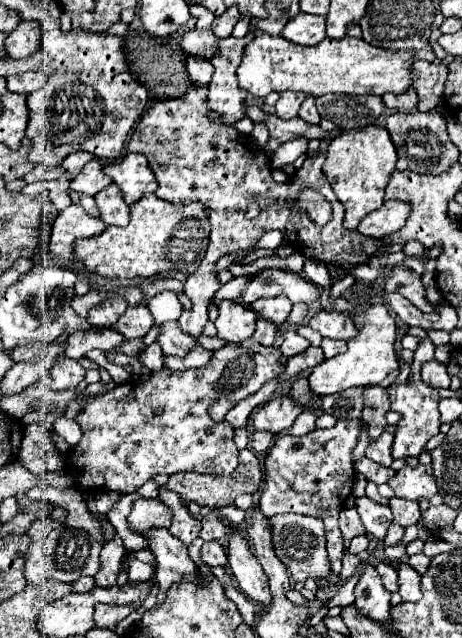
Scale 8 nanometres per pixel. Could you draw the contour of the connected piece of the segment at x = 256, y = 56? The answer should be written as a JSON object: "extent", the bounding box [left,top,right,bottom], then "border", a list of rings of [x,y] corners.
{"extent":[237,30,411,98],"border":[[[253,30],[255,38],[243,50],[241,64],[237,68],[239,86],[257,98],[265,98],[271,92],[305,92],[311,96],[323,96],[327,92],[337,94],[401,94],[411,86],[411,70],[405,64],[411,60],[409,52],[391,52],[375,48],[361,38],[323,40],[317,46],[299,48],[283,36],[269,36],[261,30]]]}

